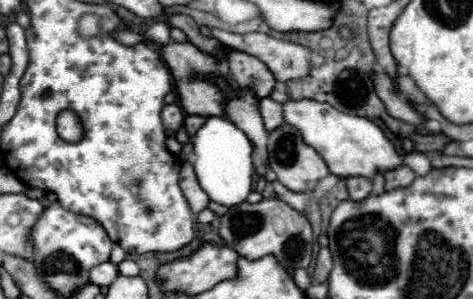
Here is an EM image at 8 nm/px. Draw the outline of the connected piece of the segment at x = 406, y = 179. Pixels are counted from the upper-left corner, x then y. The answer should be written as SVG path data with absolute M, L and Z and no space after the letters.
M399 167L399 169L393 169L393 171L387 171L385 173L385 191L393 191L393 189L399 189L399 187L407 187L413 183L417 175L409 169L409 167Z

